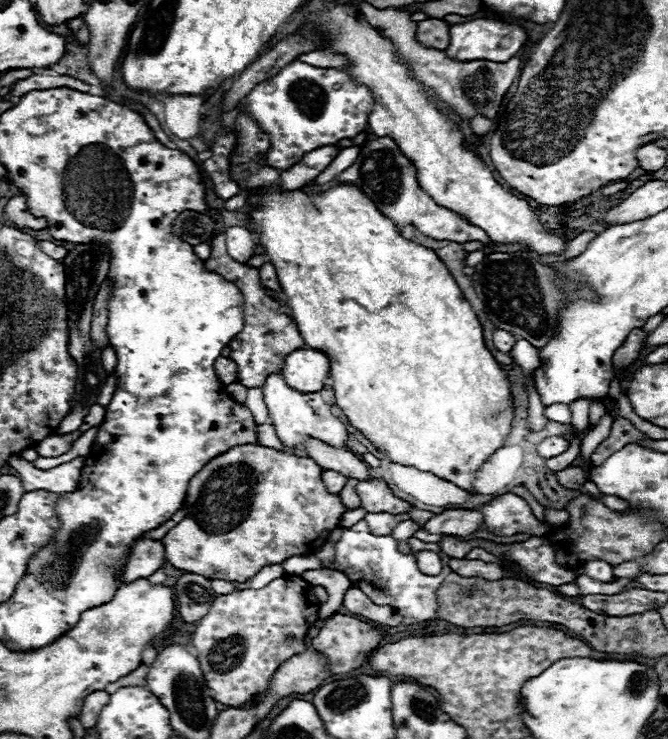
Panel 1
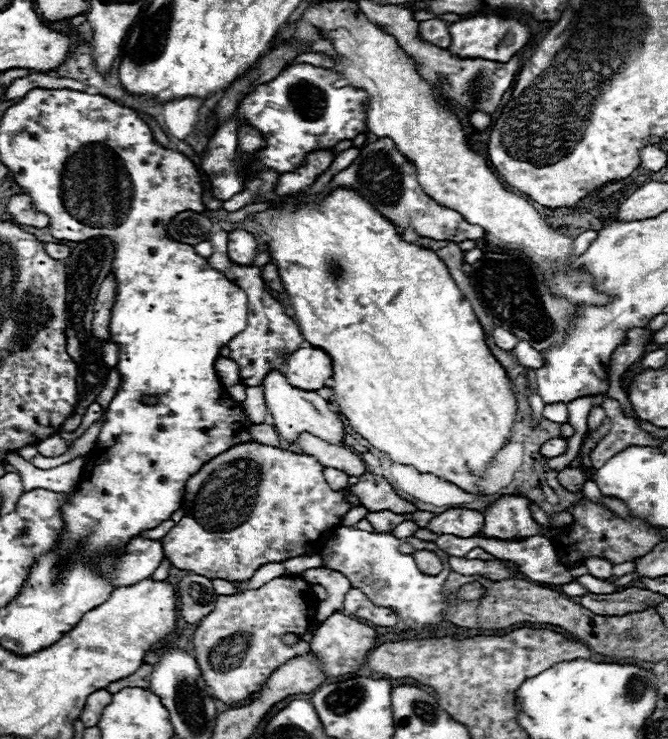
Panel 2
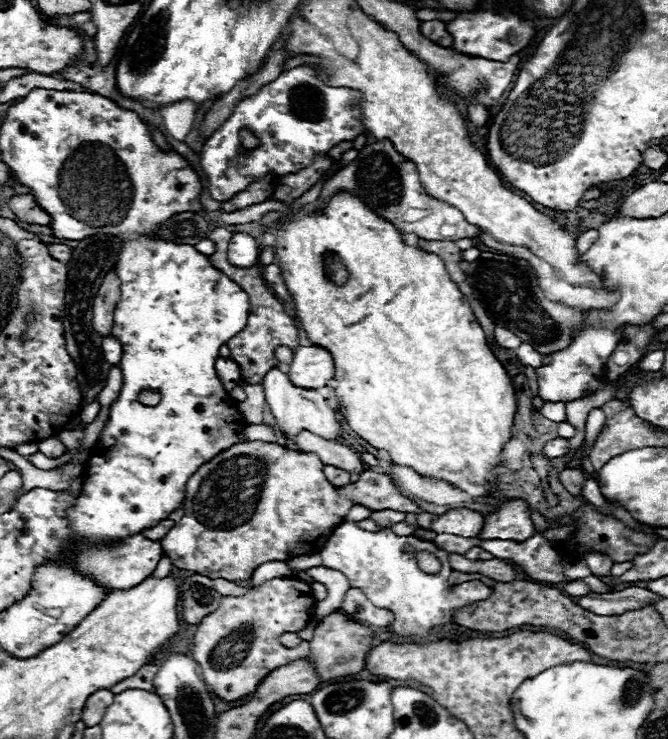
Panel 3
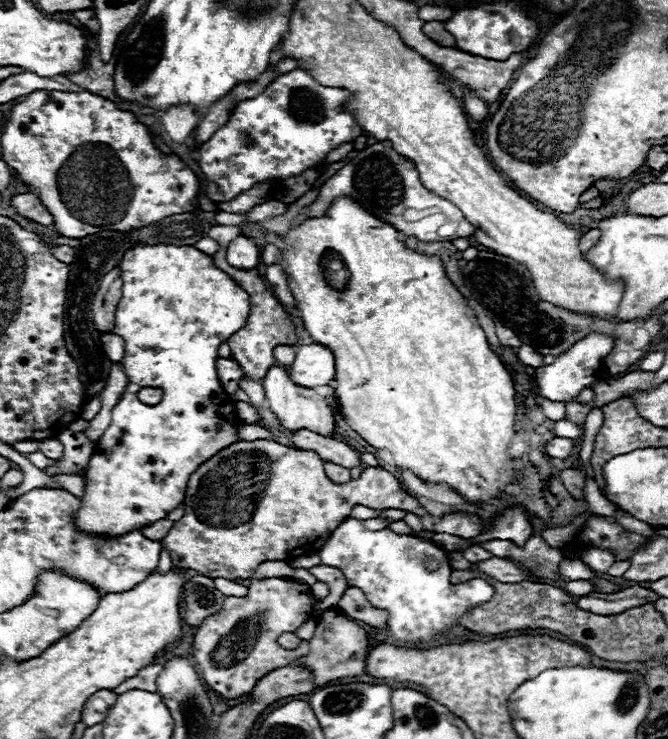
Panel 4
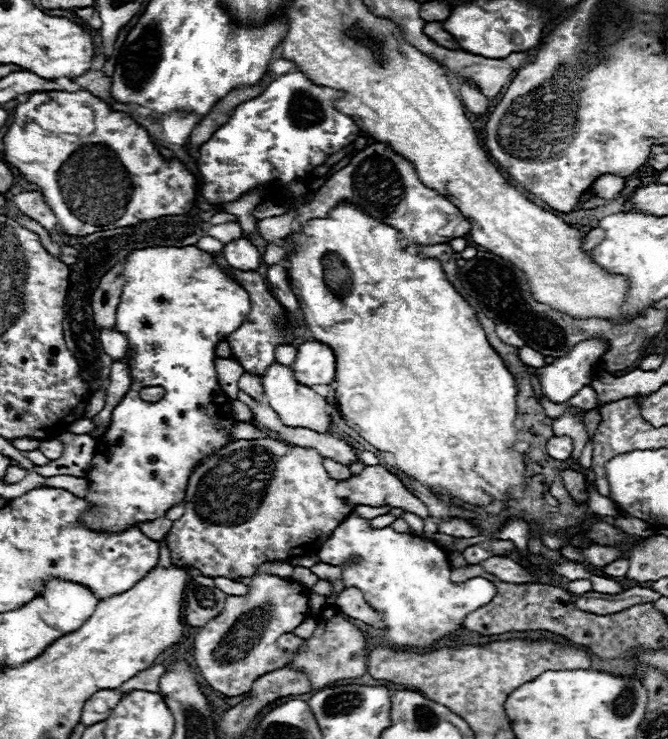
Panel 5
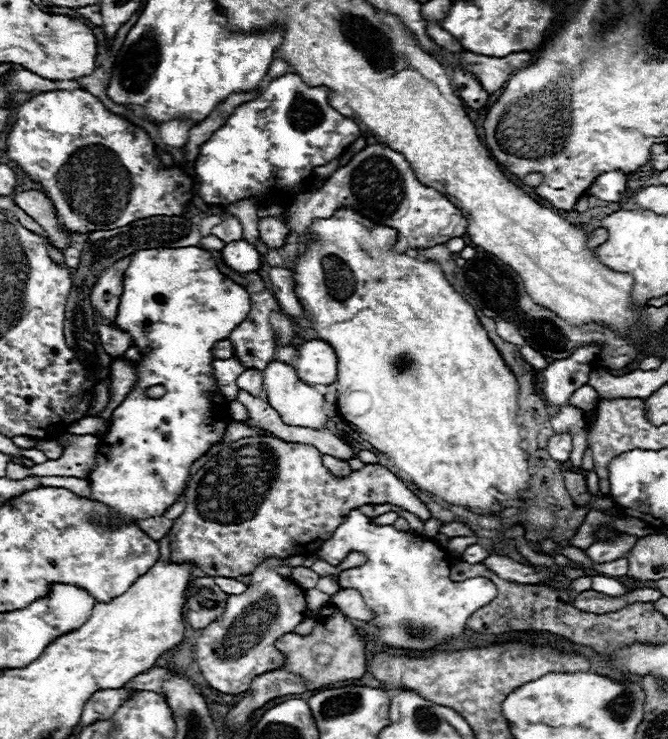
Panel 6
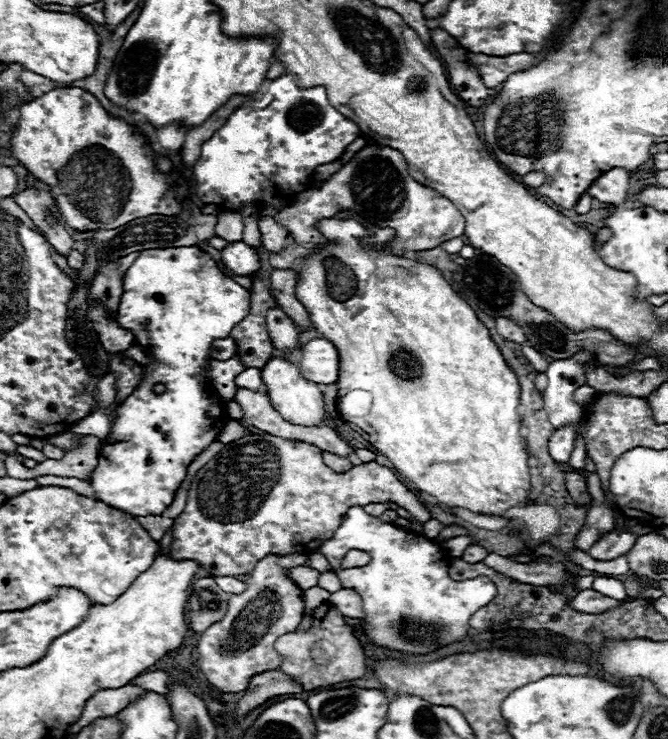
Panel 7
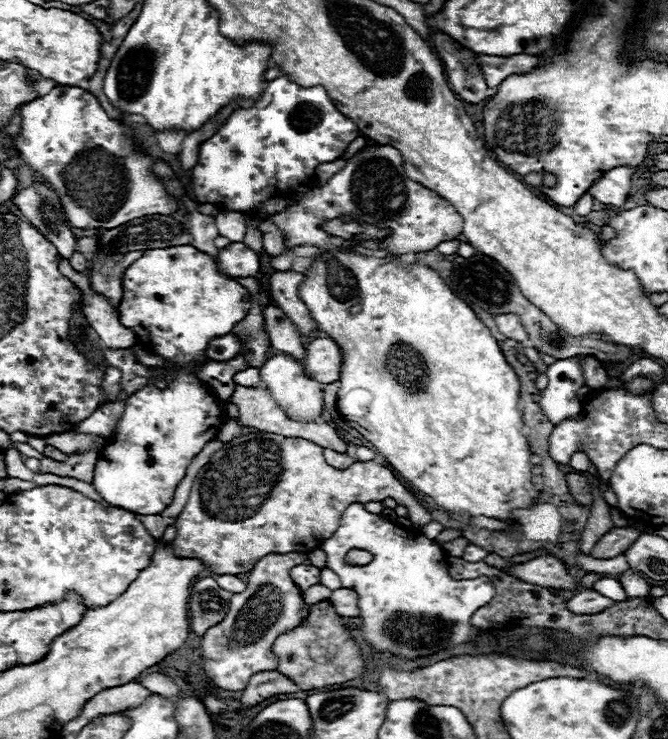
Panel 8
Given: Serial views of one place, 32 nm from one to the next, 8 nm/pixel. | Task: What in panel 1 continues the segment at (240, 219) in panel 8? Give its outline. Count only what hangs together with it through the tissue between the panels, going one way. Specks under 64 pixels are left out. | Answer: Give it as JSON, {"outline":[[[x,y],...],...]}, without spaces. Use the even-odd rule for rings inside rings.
{"outline":[[[224,232],[212,238],[212,254],[206,260],[206,268],[222,274],[226,280],[236,284],[240,292],[246,296],[246,328],[230,340],[230,358],[238,366],[238,382],[246,388],[258,388],[264,384],[266,376],[272,372],[280,372],[284,366],[284,356],[302,348],[304,340],[290,316],[282,312],[282,306],[266,294],[266,288],[260,284],[258,268],[248,268],[232,260],[226,252],[226,236]]]}

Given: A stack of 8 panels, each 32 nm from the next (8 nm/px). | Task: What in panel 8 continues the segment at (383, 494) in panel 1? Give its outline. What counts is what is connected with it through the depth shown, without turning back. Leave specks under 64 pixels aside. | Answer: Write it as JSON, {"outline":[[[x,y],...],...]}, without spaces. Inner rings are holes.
{"outline":[[[250,432],[226,442],[196,474],[190,498],[176,518],[178,534],[172,546],[176,556],[200,558],[206,568],[216,574],[242,574],[250,572],[266,554],[310,554],[336,532],[340,514],[348,504],[382,502],[384,498],[394,498],[398,504],[406,506],[412,526],[422,528],[432,520],[418,500],[400,484],[392,470],[376,464],[374,460],[354,462],[346,470],[338,470],[326,464],[322,448],[310,440],[286,438],[270,432]]]}

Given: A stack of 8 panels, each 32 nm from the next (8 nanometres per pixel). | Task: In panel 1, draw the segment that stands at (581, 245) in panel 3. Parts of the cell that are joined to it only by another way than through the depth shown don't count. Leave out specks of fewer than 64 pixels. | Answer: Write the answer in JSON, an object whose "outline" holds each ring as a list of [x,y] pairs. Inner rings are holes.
{"outline":[[[582,232],[580,236],[576,236],[576,238],[570,242],[568,252],[566,252],[566,256],[564,256],[564,258],[574,258],[574,256],[580,256],[580,254],[588,248],[588,244],[590,244],[594,238],[596,238],[596,234],[594,234],[594,232]]]}

